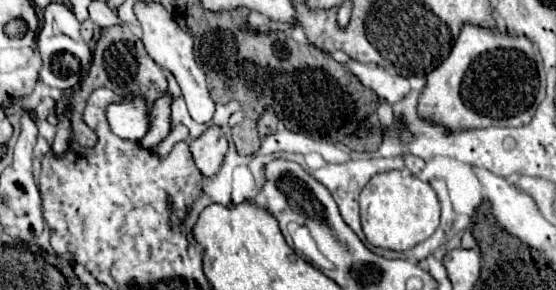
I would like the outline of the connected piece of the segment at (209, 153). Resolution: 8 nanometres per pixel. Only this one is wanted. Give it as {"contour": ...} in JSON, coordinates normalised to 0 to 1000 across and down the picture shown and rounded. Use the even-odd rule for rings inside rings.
{"contour":[[[378,428],[363,455],[363,469],[342,490],[342,524],[349,538],[349,559],[367,607],[381,607],[392,593],[406,517],[410,517],[410,483],[399,441],[388,428]]]}

